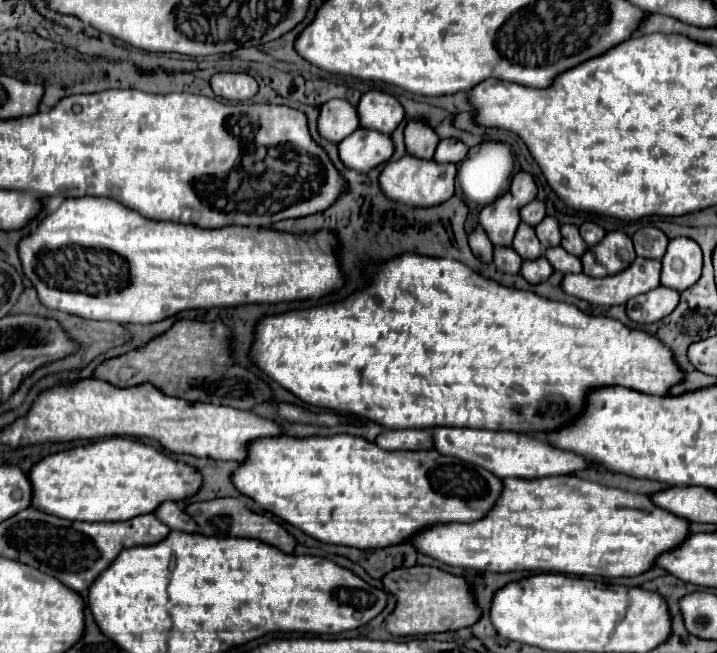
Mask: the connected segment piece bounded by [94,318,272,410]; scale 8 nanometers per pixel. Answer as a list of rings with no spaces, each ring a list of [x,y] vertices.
[[[182,318],[176,320],[164,334],[154,336],[142,348],[134,348],[122,356],[98,364],[94,370],[94,378],[112,382],[120,388],[150,382],[160,392],[184,398],[188,402],[210,402],[248,410],[256,402],[270,398],[272,388],[268,386],[268,382],[258,380],[258,376],[232,362],[226,344],[228,334],[230,332],[222,322],[198,322]]]

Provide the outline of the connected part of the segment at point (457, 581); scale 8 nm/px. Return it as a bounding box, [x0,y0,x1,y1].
[382,566,480,636]

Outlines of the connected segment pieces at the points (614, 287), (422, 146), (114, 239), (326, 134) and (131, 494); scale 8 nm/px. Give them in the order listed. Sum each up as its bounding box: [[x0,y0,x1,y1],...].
[[562,258,660,306],[404,120,438,160],[18,198,342,324],[318,100,358,142],[28,436,202,522]]

